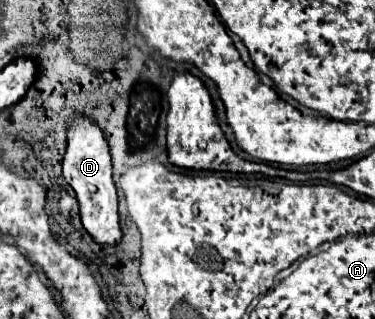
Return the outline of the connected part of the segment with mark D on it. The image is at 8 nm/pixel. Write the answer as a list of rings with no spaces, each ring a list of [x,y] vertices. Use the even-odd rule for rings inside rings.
[[[75,116],[67,120],[67,152],[63,160],[63,176],[71,184],[79,200],[79,216],[85,230],[101,246],[117,246],[123,238],[117,212],[117,190],[111,176],[111,156],[103,132],[87,118]]]

